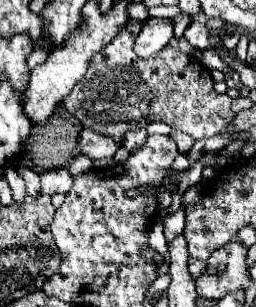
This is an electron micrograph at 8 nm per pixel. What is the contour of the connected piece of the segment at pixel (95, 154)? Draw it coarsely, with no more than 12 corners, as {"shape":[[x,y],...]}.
{"shape":[[84,129],[78,137],[82,155],[94,163],[110,161],[120,143]]}

